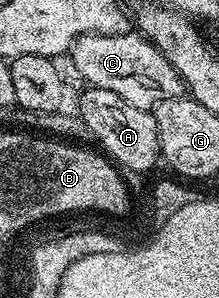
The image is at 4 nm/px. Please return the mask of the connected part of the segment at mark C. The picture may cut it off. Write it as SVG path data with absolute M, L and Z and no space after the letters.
M83 33L70 48L72 65L94 88L114 91L134 107L151 110L159 101L174 99L185 92L184 83L174 67L143 33Z

